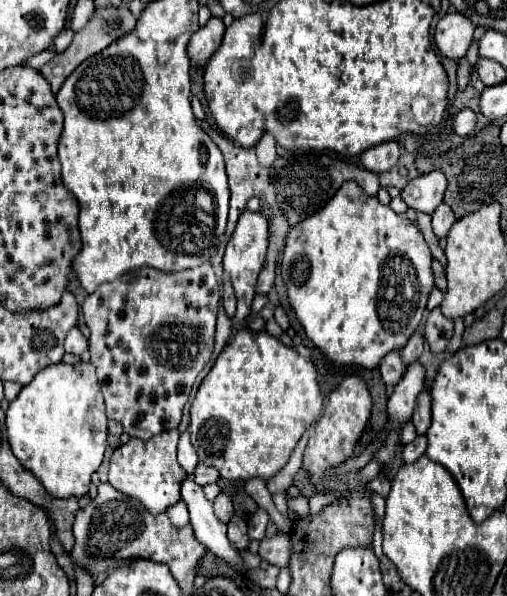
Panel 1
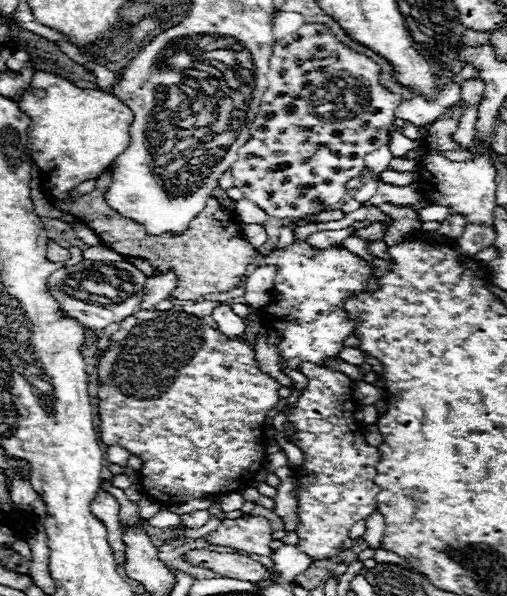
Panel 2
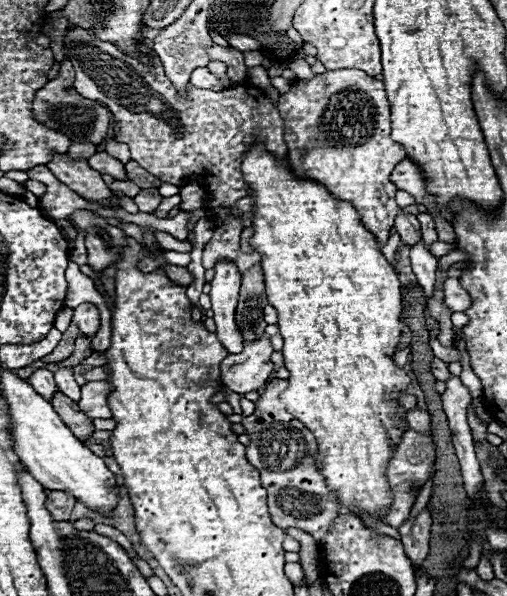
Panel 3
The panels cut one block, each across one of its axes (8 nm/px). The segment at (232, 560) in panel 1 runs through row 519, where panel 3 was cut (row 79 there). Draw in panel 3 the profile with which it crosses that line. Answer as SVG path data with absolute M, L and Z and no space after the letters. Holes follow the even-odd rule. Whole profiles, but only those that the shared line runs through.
M196 68L190 76L190 84L194 88L210 88L210 90L222 90L224 88L220 84L220 80L214 74L210 74L208 68Z

